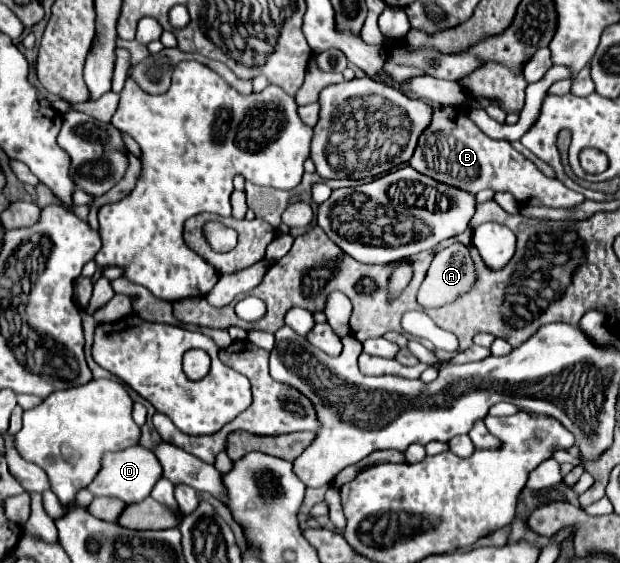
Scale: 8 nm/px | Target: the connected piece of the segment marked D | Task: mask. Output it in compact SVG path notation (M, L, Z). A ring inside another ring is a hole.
M135 445L117 453L105 453L101 461L101 469L97 477L87 485L87 489L95 497L115 497L115 499L121 499L125 505L133 505L147 499L151 489L161 477L163 477L163 471L157 459L153 459L153 453L141 445Z

